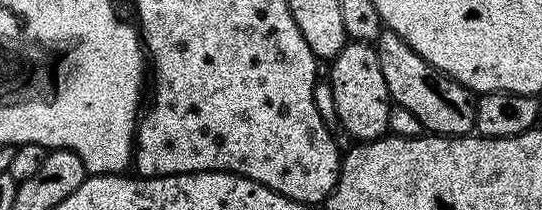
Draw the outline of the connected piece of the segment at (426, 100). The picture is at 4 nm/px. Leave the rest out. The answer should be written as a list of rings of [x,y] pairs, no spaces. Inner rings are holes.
[[[382,31],[377,38],[376,47],[380,58],[380,70],[384,70],[384,82],[388,82],[391,101],[397,107],[412,110],[412,114],[416,114],[416,118],[427,133],[464,136],[475,131],[476,104],[467,89],[455,80],[439,78],[432,74],[422,56],[413,52],[395,32]]]

